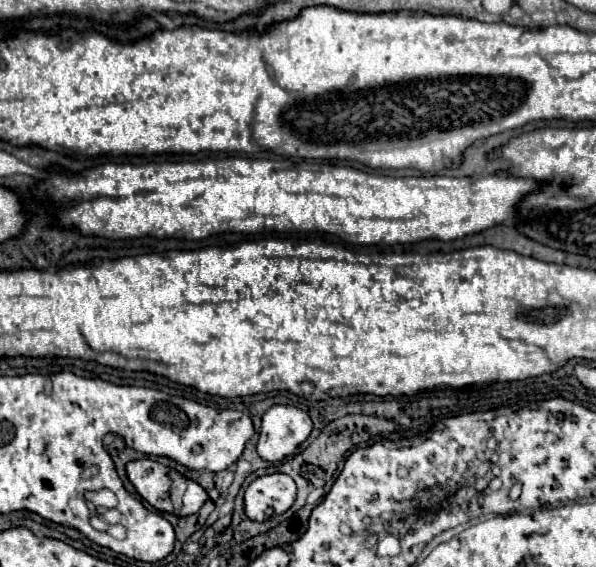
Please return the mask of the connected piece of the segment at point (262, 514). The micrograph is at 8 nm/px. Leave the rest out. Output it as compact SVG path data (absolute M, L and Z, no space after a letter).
M271 473L255 479L245 489L245 513L253 521L285 513L297 497L295 481L285 473Z

